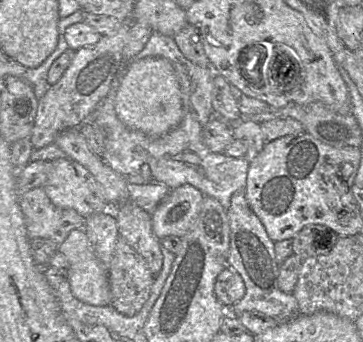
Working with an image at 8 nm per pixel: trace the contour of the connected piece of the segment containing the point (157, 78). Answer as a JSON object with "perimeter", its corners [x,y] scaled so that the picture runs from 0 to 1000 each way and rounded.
{"perimeter":[[[435,167],[361,178],[320,266],[314,316],[347,371],[408,401],[441,401],[485,374],[504,345],[504,298],[471,184]]]}

